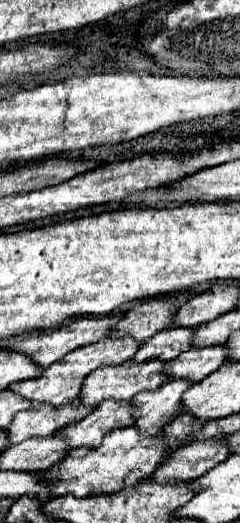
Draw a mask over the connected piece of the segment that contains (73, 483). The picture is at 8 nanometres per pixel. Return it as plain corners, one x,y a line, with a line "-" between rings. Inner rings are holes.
182,413
174,417
170,423
162,427
162,431
156,437
142,435
138,427
122,427
110,431
102,445
96,449
78,447
68,451
66,459
58,463
58,467
50,467
50,471
44,471
46,479
54,479
56,487
52,489
52,495
66,495
72,493
76,497
86,497
90,493
114,493
126,487
132,487
136,481
150,477
172,451
176,451
184,441
188,441
194,433
198,433
202,427
202,421
194,417
192,413

